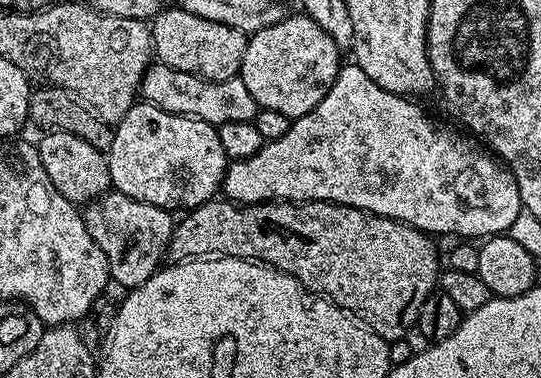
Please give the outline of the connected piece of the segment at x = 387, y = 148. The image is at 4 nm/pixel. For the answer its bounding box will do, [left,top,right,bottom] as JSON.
[224,64,524,240]

